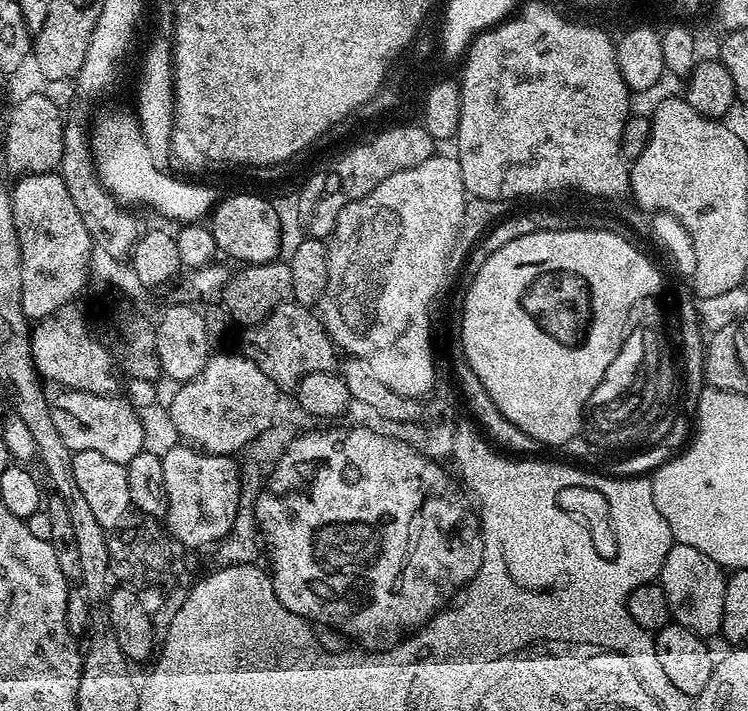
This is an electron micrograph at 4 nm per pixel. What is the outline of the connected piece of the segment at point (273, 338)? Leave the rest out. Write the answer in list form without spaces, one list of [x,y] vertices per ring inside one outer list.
[[[285,300],[262,322],[249,325],[241,332],[241,353],[256,364],[279,389],[294,390],[307,374],[333,372],[337,367],[338,350],[319,315],[311,307],[296,301]]]

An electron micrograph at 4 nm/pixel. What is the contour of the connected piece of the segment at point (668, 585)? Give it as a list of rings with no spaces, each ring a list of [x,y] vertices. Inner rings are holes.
[[[673,543],[666,554],[666,562],[662,562],[658,582],[662,590],[666,590],[666,602],[670,602],[670,610],[675,623],[686,626],[694,634],[705,638],[715,637],[722,626],[722,598],[726,594],[725,569],[721,568],[714,558],[706,558],[702,550],[694,550],[694,546]]]

